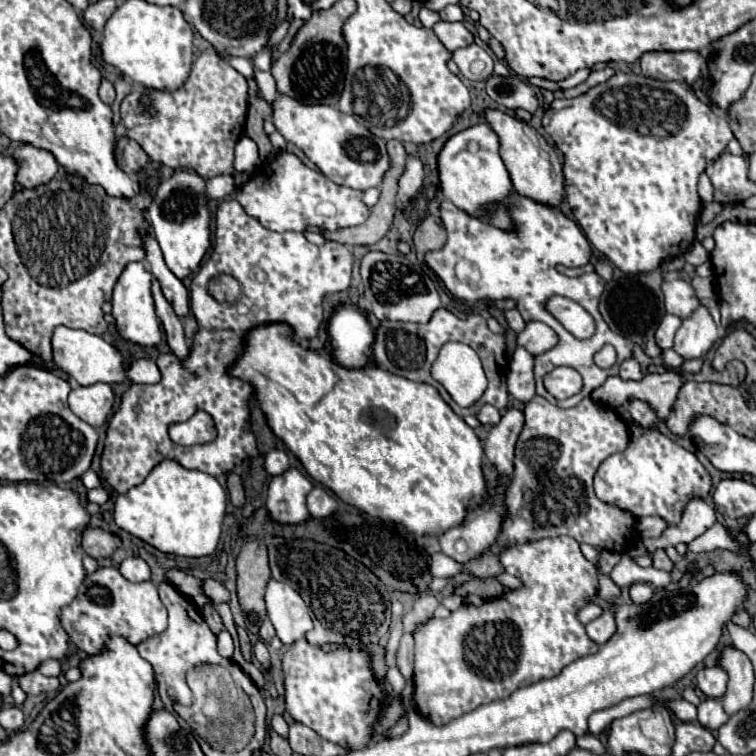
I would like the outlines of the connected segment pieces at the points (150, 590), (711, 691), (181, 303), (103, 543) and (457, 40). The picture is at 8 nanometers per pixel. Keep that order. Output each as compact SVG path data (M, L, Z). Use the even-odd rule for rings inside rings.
M111 566L99 568L83 580L77 598L59 612L59 620L73 644L81 652L95 656L107 650L105 636L123 636L127 642L137 646L143 640L161 634L167 628L167 610L159 600L157 586L153 582L133 584Z
M719 666L703 668L697 672L697 686L709 698L723 698L727 692L727 674Z
M147 234L143 236L143 246L145 246L145 252L147 252L147 262L149 262L149 268L153 272L153 276L161 282L161 288L163 288L163 294L165 298L169 300L169 304L173 306L175 314L179 318L185 318L189 314L189 292L187 288L183 286L183 282L165 266L165 260L163 260L163 254L159 250L159 244L157 240Z
M87 528L83 532L83 550L93 558L109 558L119 546L121 538L99 528Z
M441 20L433 26L433 32L443 42L443 46L451 52L473 42L473 34L463 26L463 22L443 22Z

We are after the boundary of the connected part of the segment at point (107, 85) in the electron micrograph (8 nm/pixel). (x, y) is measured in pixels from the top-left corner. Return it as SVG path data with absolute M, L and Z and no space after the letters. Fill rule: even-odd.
M107 80L101 82L101 86L99 86L99 98L101 98L103 104L107 104L107 106L113 104L113 100L115 100L115 90L113 90L113 84L111 84L111 82L107 82Z

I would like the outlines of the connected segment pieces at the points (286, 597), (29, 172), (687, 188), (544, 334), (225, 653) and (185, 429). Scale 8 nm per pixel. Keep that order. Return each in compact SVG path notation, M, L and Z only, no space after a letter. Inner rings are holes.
M269 580L265 592L267 616L277 632L277 638L289 646L305 636L307 630L313 628L313 620L309 616L309 608L303 598L285 582Z
M31 144L19 146L19 150L15 150L15 160L19 164L17 182L23 188L35 188L39 184L47 184L57 174L59 168L51 152L35 148Z
M615 74L609 82L591 88L583 96L553 100L553 104L549 106L549 110L543 116L543 128L547 130L551 140L555 140L555 144L559 146L559 150L565 156L563 170L565 170L565 178L567 178L567 202L569 202L569 206L571 206L571 210L573 210L573 214L575 214L575 218L577 218L577 222L581 226L581 230L585 232L587 240L625 274L653 272L665 260L669 260L669 258L673 258L677 254L683 254L689 248L689 244L695 240L695 224L697 224L697 214L701 210L701 202L699 202L699 194L697 194L699 172L705 170L707 158L719 156L727 148L729 140L733 138L733 132L729 130L729 124L723 118L719 118L711 110L709 104L701 102L691 90L687 90L679 82L651 80L651 78L641 76L641 74Z
M527 322L525 330L517 334L517 344L533 356L551 350L557 344L557 340L559 338L555 336L555 332L543 322Z
M221 630L217 636L217 650L223 658L231 658L233 656L233 640L231 634L227 630Z
M199 410L189 420L179 422L179 424L171 424L169 436L177 444L183 444L183 446L189 444L191 446L191 444L213 442L213 436L217 436L217 430L215 430L211 416L203 410Z

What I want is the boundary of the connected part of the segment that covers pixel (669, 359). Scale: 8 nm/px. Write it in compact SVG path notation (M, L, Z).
M665 350L665 352L661 352L661 362L667 368L677 368L677 366L683 364L683 358L675 350Z

